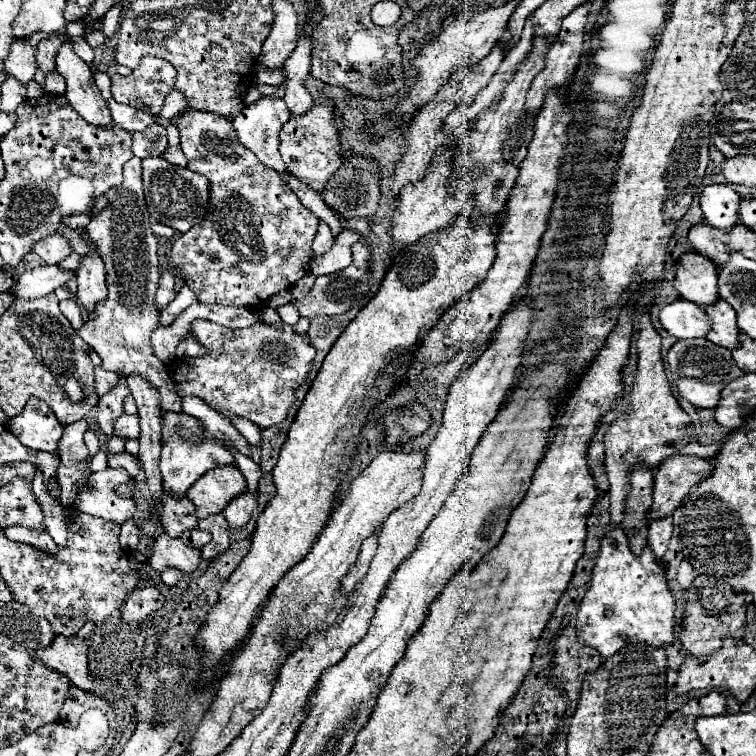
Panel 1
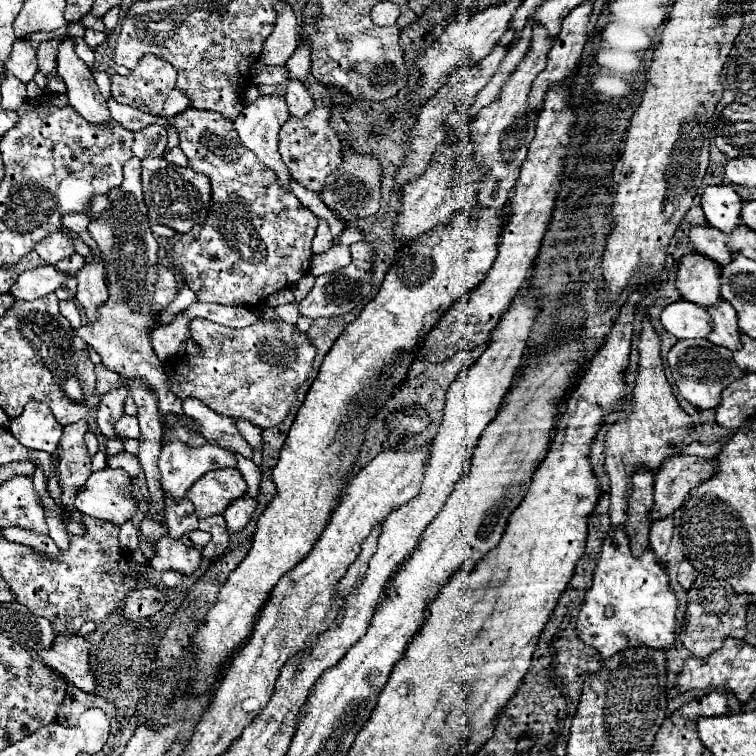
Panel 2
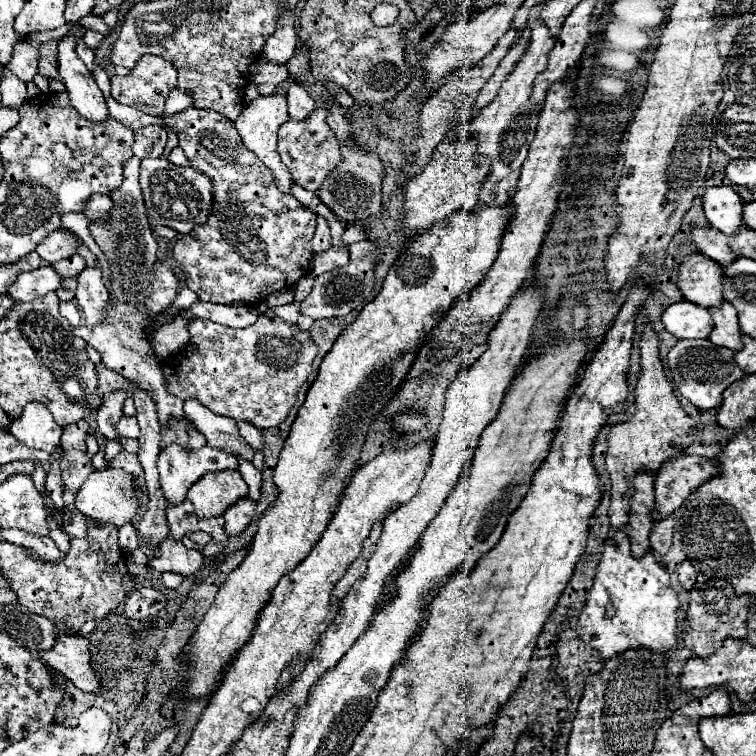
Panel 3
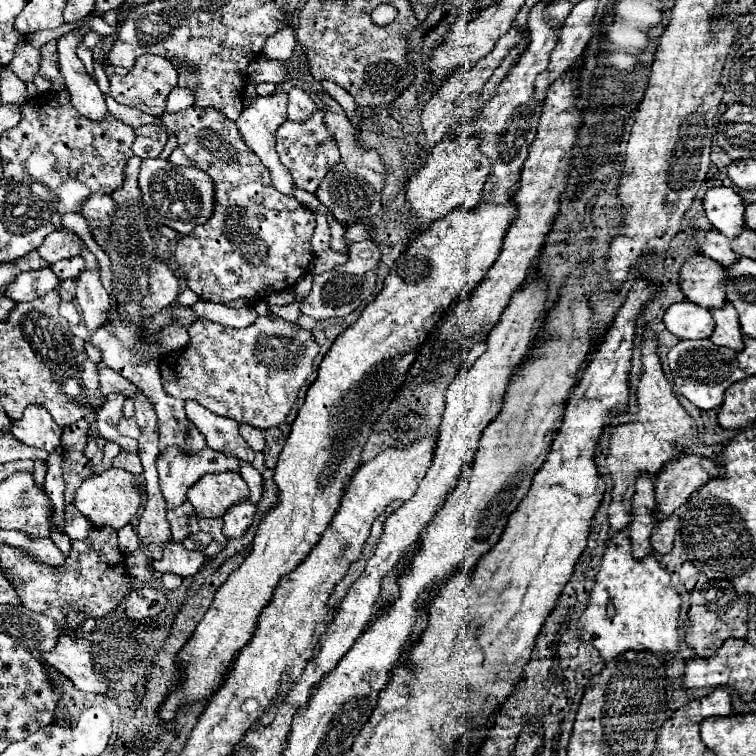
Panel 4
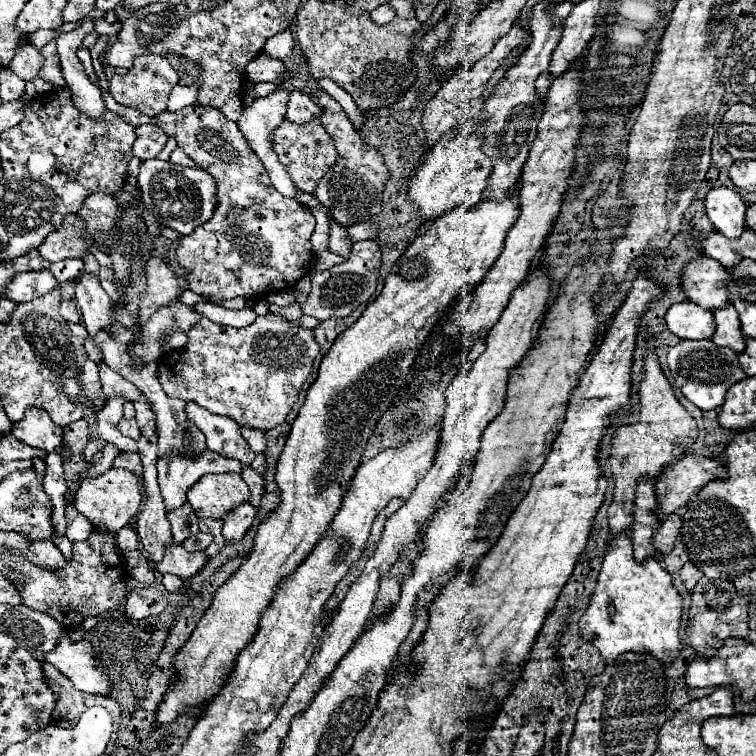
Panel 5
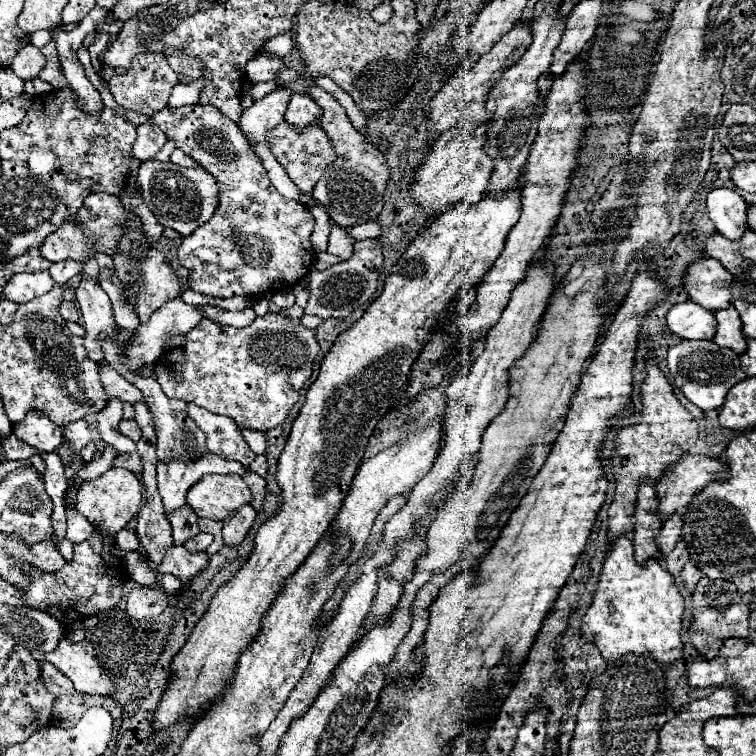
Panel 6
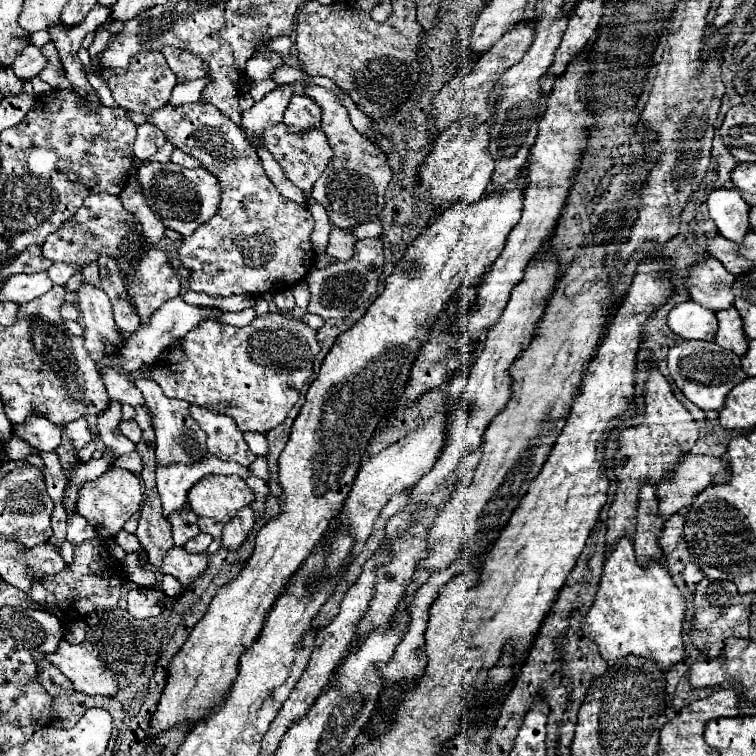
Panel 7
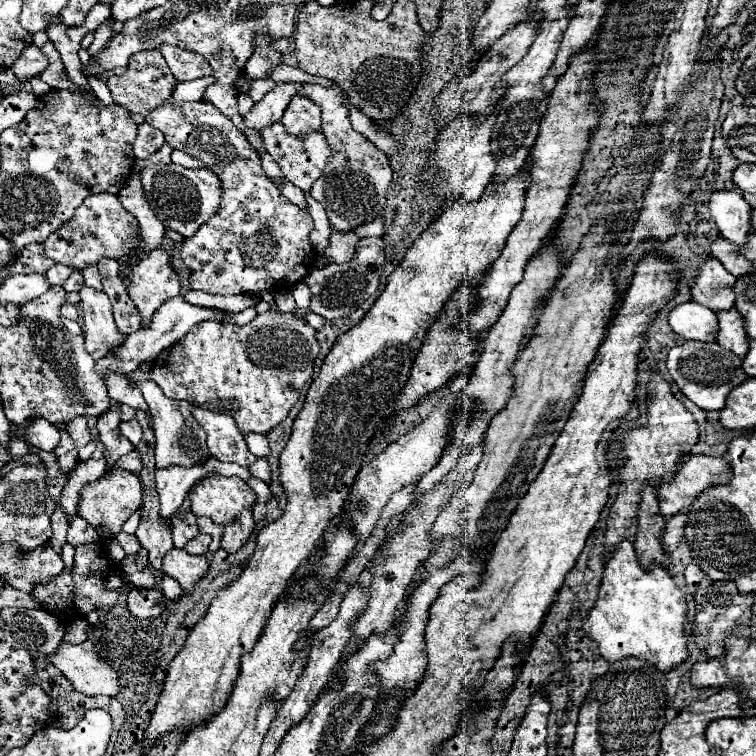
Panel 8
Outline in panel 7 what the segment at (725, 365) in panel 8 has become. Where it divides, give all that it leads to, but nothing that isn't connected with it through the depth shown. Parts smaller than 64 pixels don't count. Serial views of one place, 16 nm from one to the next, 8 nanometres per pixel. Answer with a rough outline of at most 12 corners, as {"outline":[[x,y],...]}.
{"outline":[[686,340],[666,366],[702,410],[720,410],[746,378],[716,342]]}

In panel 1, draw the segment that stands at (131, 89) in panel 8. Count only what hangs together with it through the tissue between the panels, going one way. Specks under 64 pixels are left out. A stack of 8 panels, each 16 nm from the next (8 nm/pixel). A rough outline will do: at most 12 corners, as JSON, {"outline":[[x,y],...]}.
{"outline":[[144,56],[110,80],[116,102],[158,116],[176,68]]}

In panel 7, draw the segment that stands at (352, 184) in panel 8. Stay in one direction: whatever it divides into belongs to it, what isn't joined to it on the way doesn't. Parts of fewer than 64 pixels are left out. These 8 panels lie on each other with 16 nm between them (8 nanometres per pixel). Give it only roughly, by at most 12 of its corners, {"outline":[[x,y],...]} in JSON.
{"outline":[[308,84],[334,158],[312,198],[350,230],[384,208],[386,154],[334,90]]}

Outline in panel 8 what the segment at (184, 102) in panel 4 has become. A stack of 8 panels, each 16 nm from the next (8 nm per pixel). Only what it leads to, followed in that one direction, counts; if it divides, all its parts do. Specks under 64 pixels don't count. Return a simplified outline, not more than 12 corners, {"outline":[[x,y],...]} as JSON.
{"outline":[[212,76],[176,84],[172,100],[196,102],[202,100]]}

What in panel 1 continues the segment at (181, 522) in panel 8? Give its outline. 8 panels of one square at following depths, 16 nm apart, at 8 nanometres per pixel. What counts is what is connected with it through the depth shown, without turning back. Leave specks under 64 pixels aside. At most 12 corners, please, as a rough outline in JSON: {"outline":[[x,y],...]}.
{"outline":[[164,490],[162,512],[168,536],[198,528],[194,504]]}

